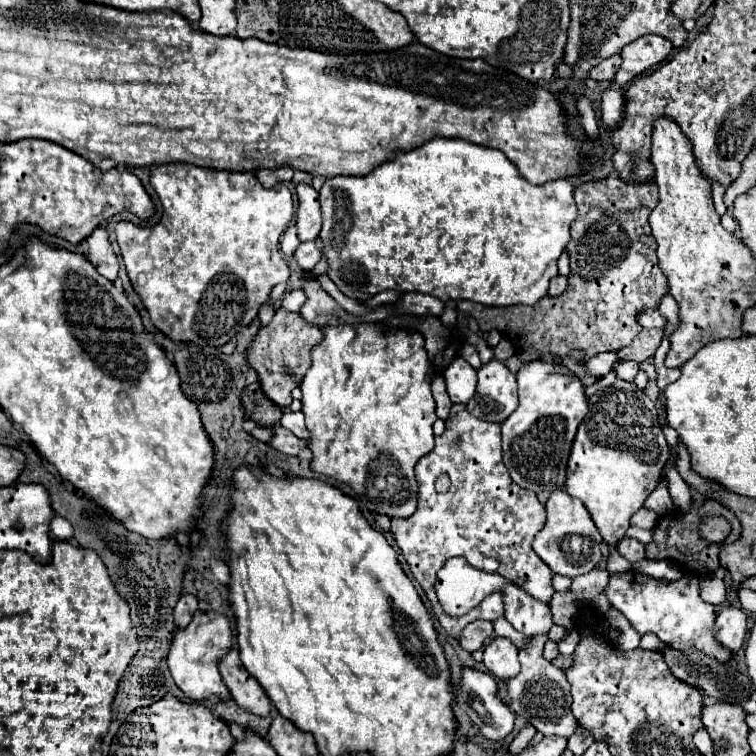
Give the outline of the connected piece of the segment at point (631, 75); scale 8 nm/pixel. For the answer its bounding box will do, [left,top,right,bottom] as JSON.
[615,35,673,85]

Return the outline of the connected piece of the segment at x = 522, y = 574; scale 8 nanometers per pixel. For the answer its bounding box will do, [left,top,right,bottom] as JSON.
[393,405,555,637]

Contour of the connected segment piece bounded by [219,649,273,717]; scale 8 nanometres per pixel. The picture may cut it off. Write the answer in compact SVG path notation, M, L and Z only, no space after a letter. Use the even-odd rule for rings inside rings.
M231 649L231 653L227 653L227 657L219 663L219 667L223 681L231 691L231 697L243 711L255 713L259 717L273 715L273 705L269 697L265 695L257 679L243 667L237 649Z

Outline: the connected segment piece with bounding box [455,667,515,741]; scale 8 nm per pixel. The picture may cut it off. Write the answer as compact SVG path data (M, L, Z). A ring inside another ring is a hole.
M465 667L465 669L463 669L461 685L457 687L455 697L457 697L457 705L471 717L471 721L479 727L479 731L481 731L481 735L483 735L485 739L503 741L503 739L507 739L509 733L513 731L515 715L513 715L511 709L501 701L499 693L497 693L497 683L495 683L495 679L493 679L491 675L481 673L481 671L477 671L477 669Z

